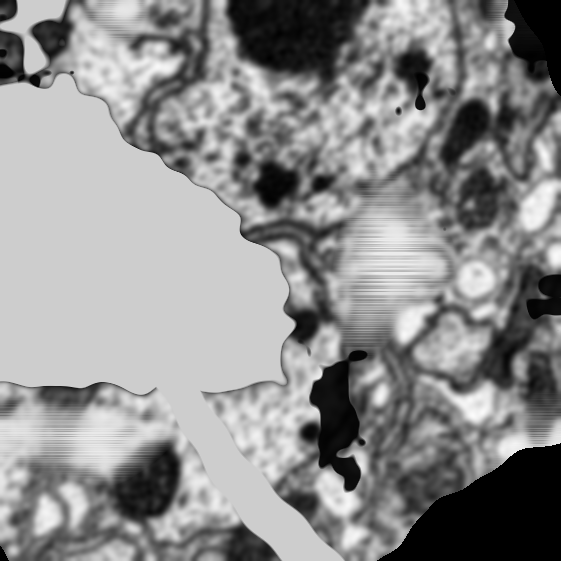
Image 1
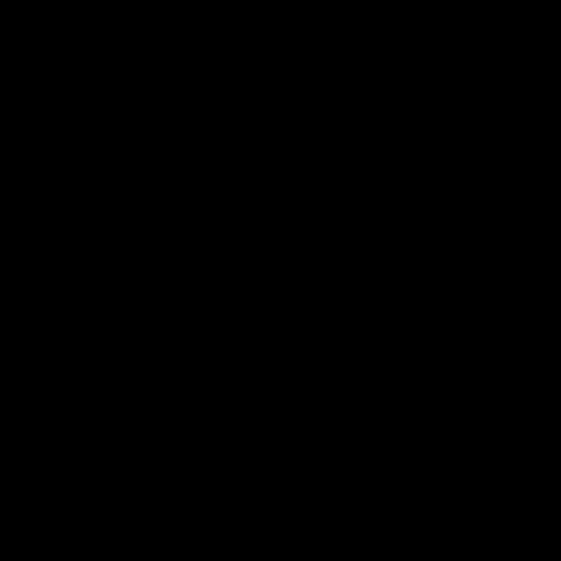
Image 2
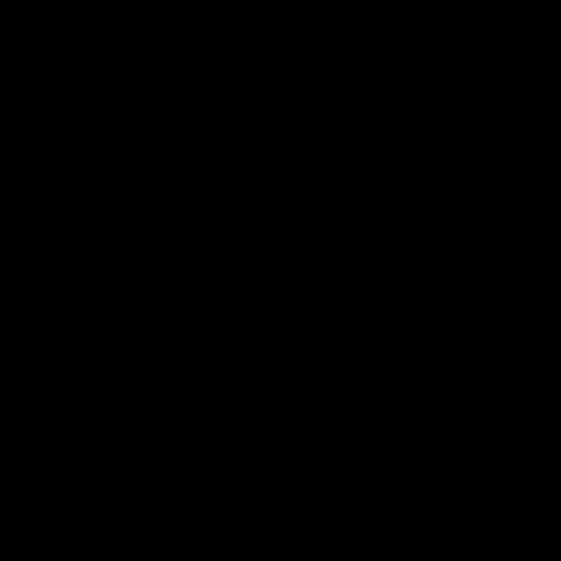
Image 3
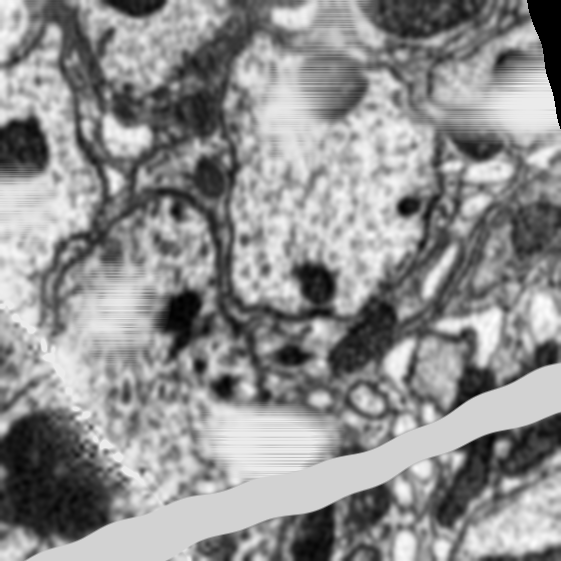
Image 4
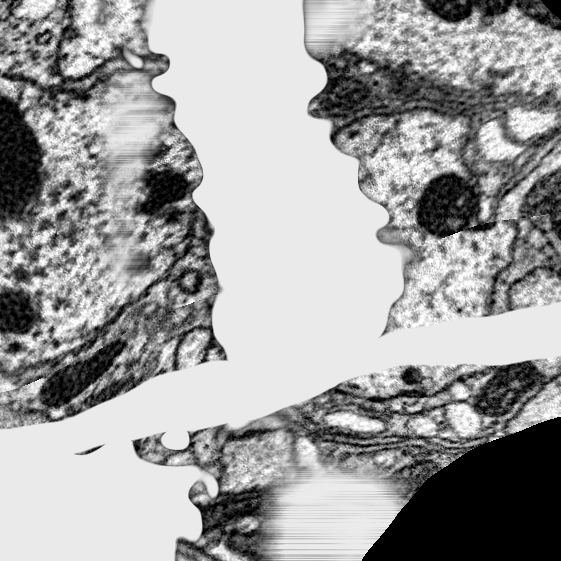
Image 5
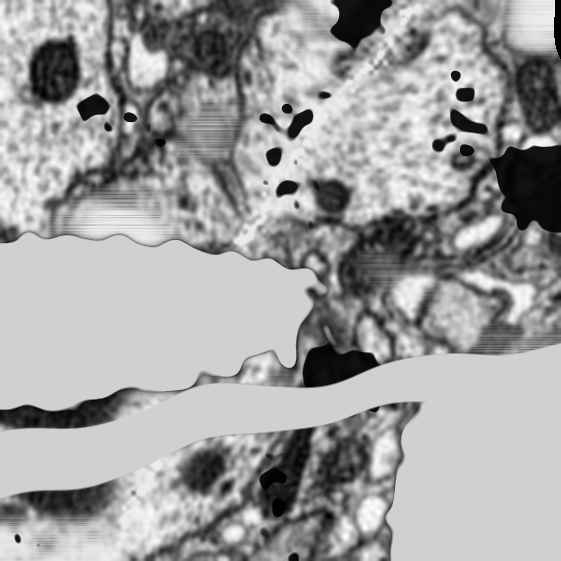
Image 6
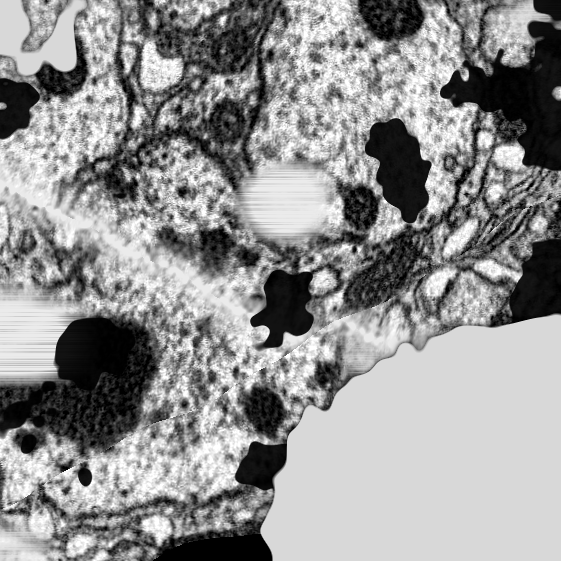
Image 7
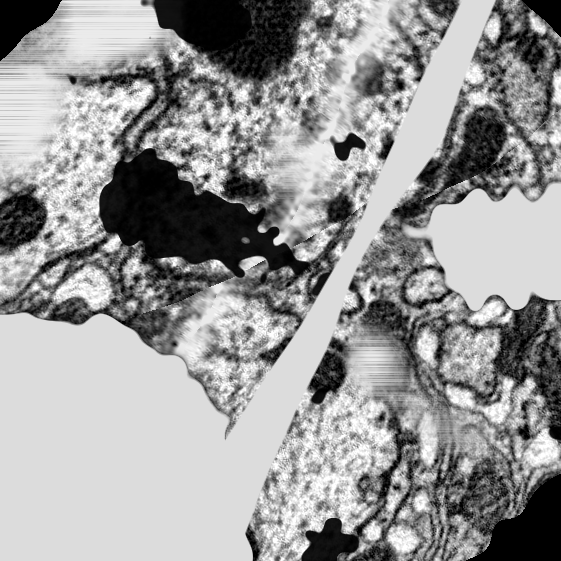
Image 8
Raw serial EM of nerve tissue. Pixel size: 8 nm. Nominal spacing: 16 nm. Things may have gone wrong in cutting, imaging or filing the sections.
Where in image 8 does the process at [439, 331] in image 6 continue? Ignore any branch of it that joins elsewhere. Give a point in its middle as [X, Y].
[470, 356]

